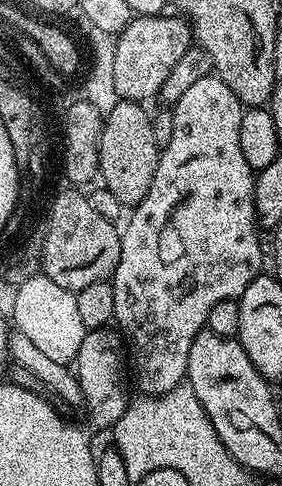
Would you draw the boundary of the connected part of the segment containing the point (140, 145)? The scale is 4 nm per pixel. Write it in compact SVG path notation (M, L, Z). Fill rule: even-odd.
M117 101L110 111L104 116L102 125L101 141L98 145L99 163L100 163L100 182L115 197L119 197L122 205L136 205L147 197L147 189L151 189L151 181L155 177L157 160L159 158L159 148L155 141L155 129L150 112L145 112L146 108L139 103L130 103L128 101Z

